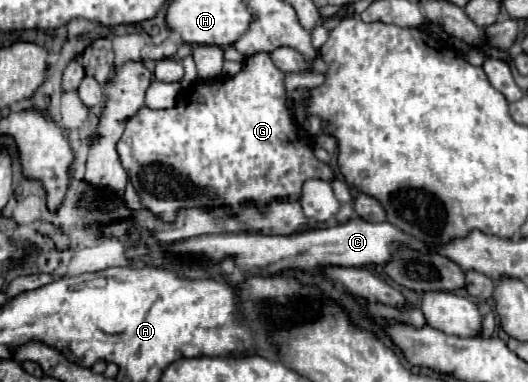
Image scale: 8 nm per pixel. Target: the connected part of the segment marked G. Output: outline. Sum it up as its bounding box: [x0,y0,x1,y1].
[118,53,336,223]

